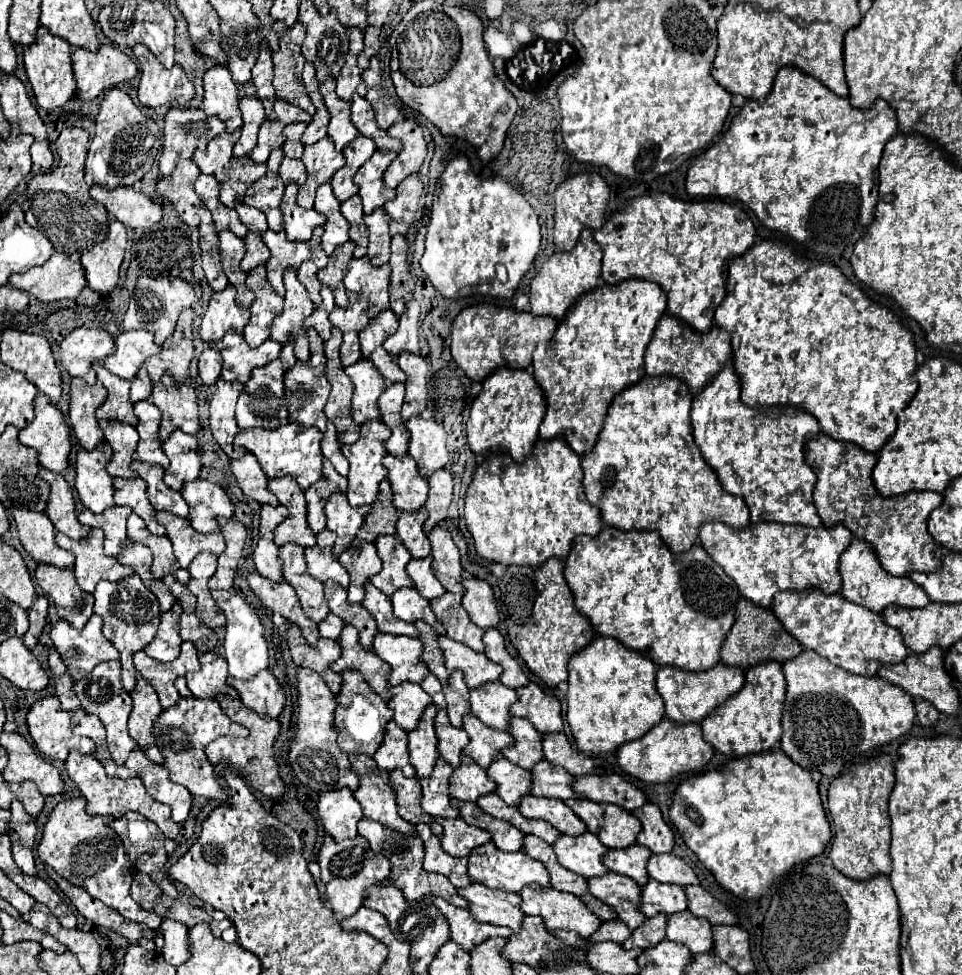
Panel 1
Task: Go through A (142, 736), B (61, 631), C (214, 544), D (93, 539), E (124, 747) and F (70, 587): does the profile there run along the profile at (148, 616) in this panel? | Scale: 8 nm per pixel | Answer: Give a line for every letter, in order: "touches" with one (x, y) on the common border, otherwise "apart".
A: touches (135, 684)
B: touches (106, 637)
C: apart
D: touches (111, 580)
E: touches (120, 677)
F: touches (93, 603)

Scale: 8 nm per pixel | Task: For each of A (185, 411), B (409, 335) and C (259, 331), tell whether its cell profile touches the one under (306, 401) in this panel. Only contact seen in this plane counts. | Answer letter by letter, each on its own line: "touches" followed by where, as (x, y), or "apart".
A: apart
B: apart
C: apart

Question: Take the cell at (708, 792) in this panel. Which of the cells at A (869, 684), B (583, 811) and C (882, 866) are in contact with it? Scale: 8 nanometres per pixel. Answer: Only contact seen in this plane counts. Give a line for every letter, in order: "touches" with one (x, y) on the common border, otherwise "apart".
A: touches (793, 760)
B: apart
C: touches (832, 829)

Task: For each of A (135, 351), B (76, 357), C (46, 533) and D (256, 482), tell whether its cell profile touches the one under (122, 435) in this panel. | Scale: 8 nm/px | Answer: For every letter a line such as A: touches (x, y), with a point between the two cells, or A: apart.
A: apart
B: apart
C: apart
D: apart

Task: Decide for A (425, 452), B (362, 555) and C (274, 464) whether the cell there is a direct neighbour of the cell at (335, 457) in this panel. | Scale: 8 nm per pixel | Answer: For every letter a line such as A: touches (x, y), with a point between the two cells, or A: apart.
A: apart
B: apart
C: touches (320, 447)

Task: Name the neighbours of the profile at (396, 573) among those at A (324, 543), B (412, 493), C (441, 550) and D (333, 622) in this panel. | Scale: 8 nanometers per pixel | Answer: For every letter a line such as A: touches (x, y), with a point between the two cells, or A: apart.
A: apart
B: apart
C: apart
D: apart

